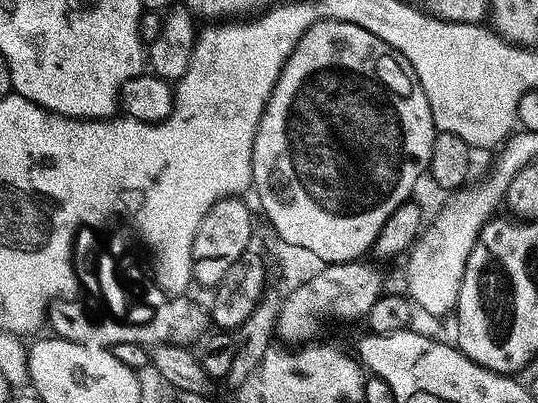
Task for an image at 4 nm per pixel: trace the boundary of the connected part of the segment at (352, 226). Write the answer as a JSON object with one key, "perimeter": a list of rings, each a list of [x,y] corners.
{"perimeter":[[[321,19],[293,50],[292,57],[286,62],[278,78],[278,86],[264,111],[254,142],[254,192],[260,195],[260,208],[272,223],[269,224],[271,229],[281,240],[285,240],[291,246],[300,246],[318,254],[328,265],[351,264],[367,257],[373,251],[376,239],[382,234],[383,227],[394,212],[413,199],[412,191],[419,186],[423,176],[425,178],[429,175],[437,135],[438,129],[432,107],[426,98],[426,90],[422,90],[422,82],[407,58],[402,53],[395,52],[386,42],[382,42],[382,38],[374,38],[370,30],[362,30],[362,26],[354,26],[341,20]]]}

